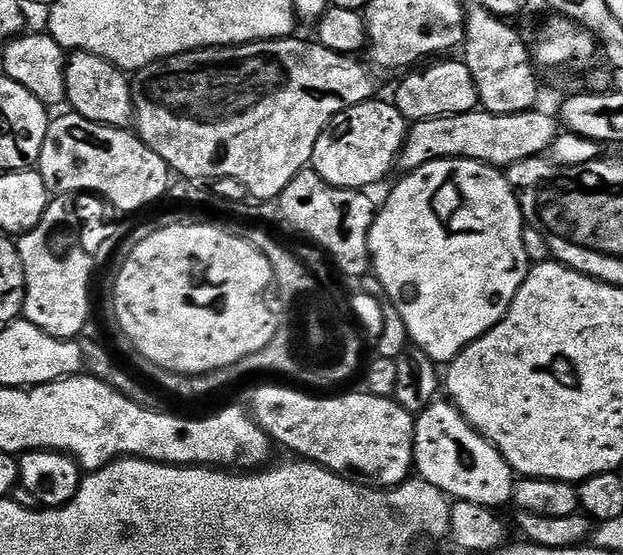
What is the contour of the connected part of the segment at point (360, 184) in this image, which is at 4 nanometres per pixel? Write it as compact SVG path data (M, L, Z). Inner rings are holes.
M377 101L355 104L339 112L339 116L335 116L335 120L323 128L319 140L315 140L311 169L327 184L365 192L370 189L368 186L379 185L392 172L393 166L395 170L401 150L405 147L410 123L392 101Z

